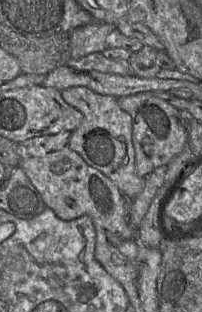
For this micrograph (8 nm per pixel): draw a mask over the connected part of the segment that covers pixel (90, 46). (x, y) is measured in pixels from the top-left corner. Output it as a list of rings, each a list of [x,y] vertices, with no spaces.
[[[93,22],[78,27],[69,33],[70,57],[79,59],[91,53],[102,53],[106,48],[106,37],[114,29],[110,24]]]

